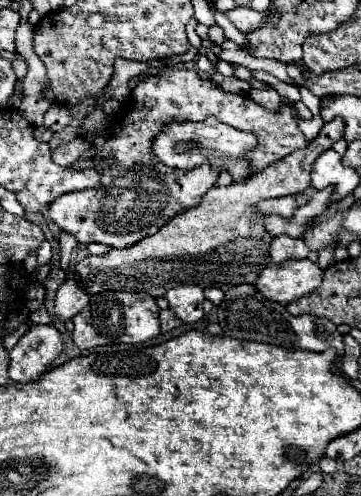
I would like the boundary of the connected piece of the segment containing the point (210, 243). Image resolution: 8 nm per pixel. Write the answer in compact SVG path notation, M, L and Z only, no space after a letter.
M339 118L325 122L317 138L307 148L295 150L291 156L277 160L245 182L211 188L197 208L175 216L175 220L171 220L157 234L143 238L131 248L111 248L111 252L105 256L83 258L75 268L75 276L89 294L125 290L143 292L153 298L163 296L169 288L177 288L183 282L201 288L217 286L223 292L237 284L253 284L259 278L259 272L271 264L269 244L273 240L273 236L267 236L263 224L265 216L255 208L255 204L267 198L305 192L309 188L313 162L319 158L319 154L331 148L333 142L343 138L343 130L345 124Z

